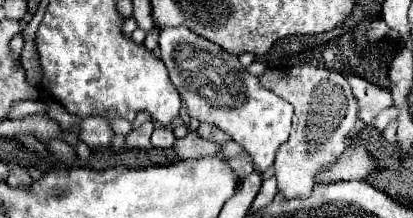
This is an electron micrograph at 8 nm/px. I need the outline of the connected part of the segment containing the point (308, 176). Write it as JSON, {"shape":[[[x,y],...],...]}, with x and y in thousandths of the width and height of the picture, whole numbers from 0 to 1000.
{"shape":[[[726,294],[688,321],[644,321],[630,349],[639,404],[668,422],[712,486],[702,633],[673,679],[663,743],[663,807],[673,862],[692,908],[736,908],[770,844],[760,807],[770,780],[799,771],[838,688],[857,569],[867,550],[867,486],[847,422],[838,349],[760,294]]]}

